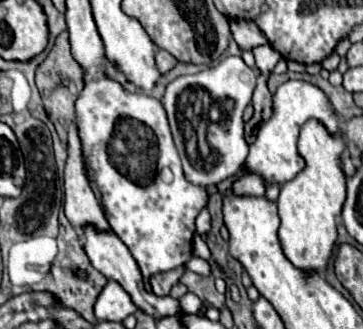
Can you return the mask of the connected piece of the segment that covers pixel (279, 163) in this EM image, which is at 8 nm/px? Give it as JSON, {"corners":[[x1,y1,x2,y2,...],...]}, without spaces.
{"corners":[[301,81,286,82,277,89,273,95,273,109,275,109,273,117,267,123,263,123,263,127,259,129,257,141,249,147,249,157,245,161,245,167,249,173,259,173,267,185,271,183,283,185,303,169,303,159,297,153,297,137,299,137,301,125,307,119,315,117,329,129,329,133,339,133,339,119,331,111,329,99,325,97,325,93,313,87,313,95,307,95,307,91,301,89]]}

